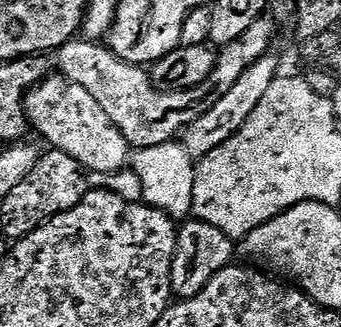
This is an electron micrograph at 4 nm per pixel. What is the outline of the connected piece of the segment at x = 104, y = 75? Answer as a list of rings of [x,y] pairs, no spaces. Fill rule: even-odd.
[[[247,30],[233,43],[220,48],[215,65],[203,84],[187,89],[182,95],[154,88],[150,74],[142,66],[125,63],[104,44],[89,39],[74,39],[54,51],[19,57],[16,62],[19,65],[31,65],[31,61],[47,61],[48,75],[58,73],[80,84],[109,115],[132,148],[145,149],[172,142],[183,129],[205,113],[208,105],[228,94],[241,75],[262,57],[260,53],[251,53],[251,31]]]

